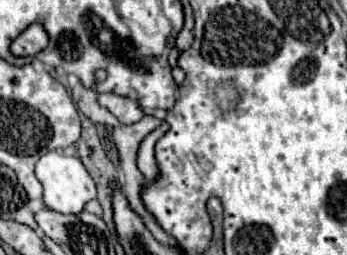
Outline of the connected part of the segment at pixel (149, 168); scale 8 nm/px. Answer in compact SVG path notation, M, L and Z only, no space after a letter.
M164 121L158 129L154 129L154 133L146 135L144 141L140 143L140 151L138 151L138 167L140 167L140 171L144 173L146 179L156 177L156 173L158 173L156 159L154 159L154 145L156 145L156 141L168 131L168 127L170 127L170 125Z

